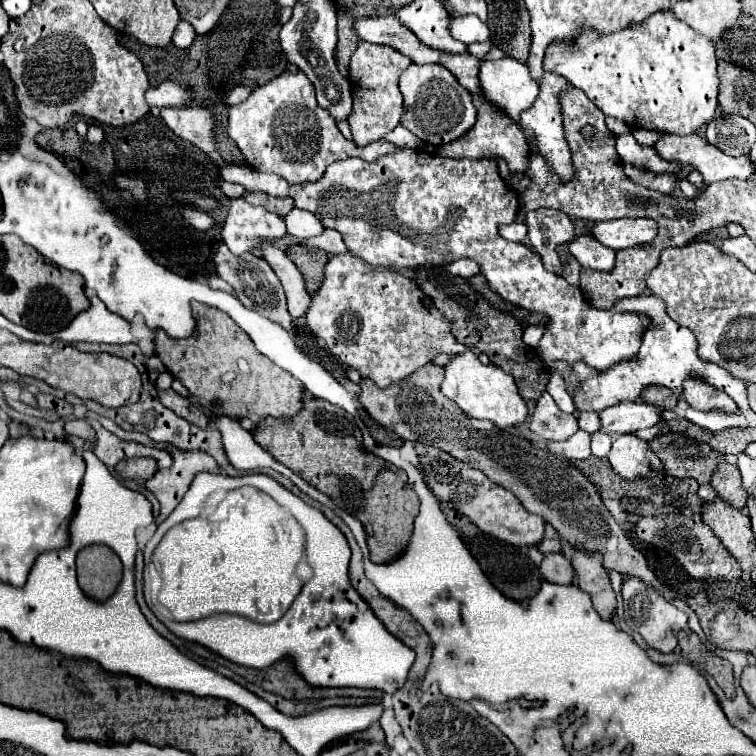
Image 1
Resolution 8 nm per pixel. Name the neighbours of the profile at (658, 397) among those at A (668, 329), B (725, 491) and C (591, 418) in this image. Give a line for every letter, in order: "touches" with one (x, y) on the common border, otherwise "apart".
A: touches (659, 385)
B: apart
C: apart

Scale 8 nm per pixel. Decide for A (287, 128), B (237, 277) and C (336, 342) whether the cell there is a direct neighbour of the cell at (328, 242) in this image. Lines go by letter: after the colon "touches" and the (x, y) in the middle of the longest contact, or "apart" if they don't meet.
A: apart
B: apart
C: touches (339, 254)

